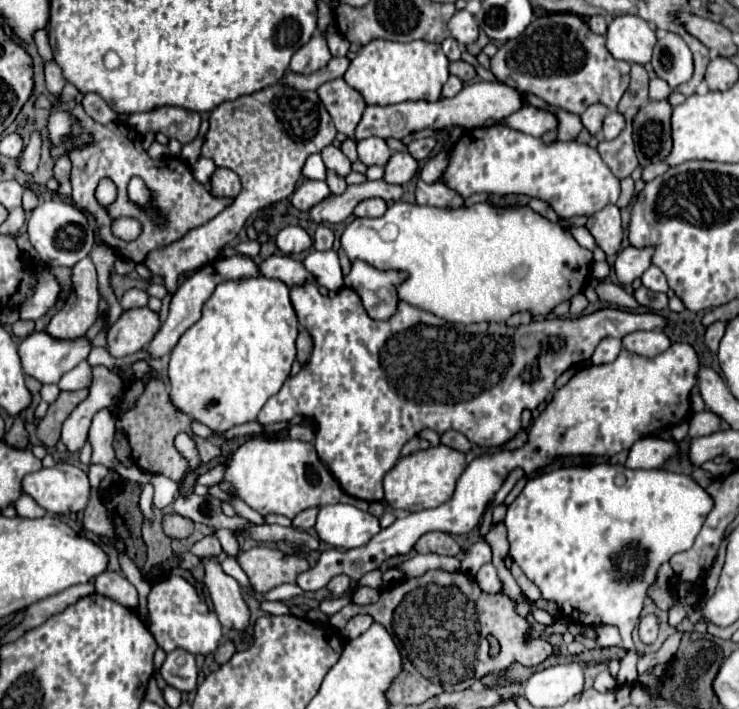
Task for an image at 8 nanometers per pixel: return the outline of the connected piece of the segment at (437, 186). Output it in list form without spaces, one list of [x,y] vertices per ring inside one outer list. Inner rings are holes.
[[[422,179],[416,181],[416,203],[418,205],[428,205],[428,207],[450,207],[458,209],[464,205],[464,199],[448,189],[442,183],[424,183]]]

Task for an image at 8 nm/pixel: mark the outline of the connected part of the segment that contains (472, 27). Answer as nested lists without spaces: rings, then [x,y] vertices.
[[[466,9],[452,15],[452,19],[448,21],[448,29],[450,29],[452,37],[462,45],[470,45],[478,39],[478,25]]]

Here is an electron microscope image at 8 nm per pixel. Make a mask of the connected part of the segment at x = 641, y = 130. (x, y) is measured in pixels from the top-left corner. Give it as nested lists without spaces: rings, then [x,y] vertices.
[[[648,101],[632,119],[632,139],[640,167],[664,161],[672,149],[670,137],[672,107],[664,101]]]

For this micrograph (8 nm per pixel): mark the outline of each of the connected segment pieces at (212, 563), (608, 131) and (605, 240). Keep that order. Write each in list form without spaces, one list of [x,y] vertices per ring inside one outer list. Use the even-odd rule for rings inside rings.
[[[214,557],[204,559],[204,571],[206,571],[204,583],[210,591],[214,611],[220,623],[226,629],[244,633],[250,623],[250,609],[242,597],[240,585],[236,583],[236,579],[232,579],[222,571],[220,563]]]
[[[610,111],[604,119],[604,139],[614,139],[620,135],[620,131],[624,129],[624,117],[618,111]]]
[[[606,205],[604,209],[600,209],[594,215],[590,215],[584,227],[592,233],[596,245],[608,257],[616,255],[620,251],[622,219],[620,219],[620,209],[616,205]]]

